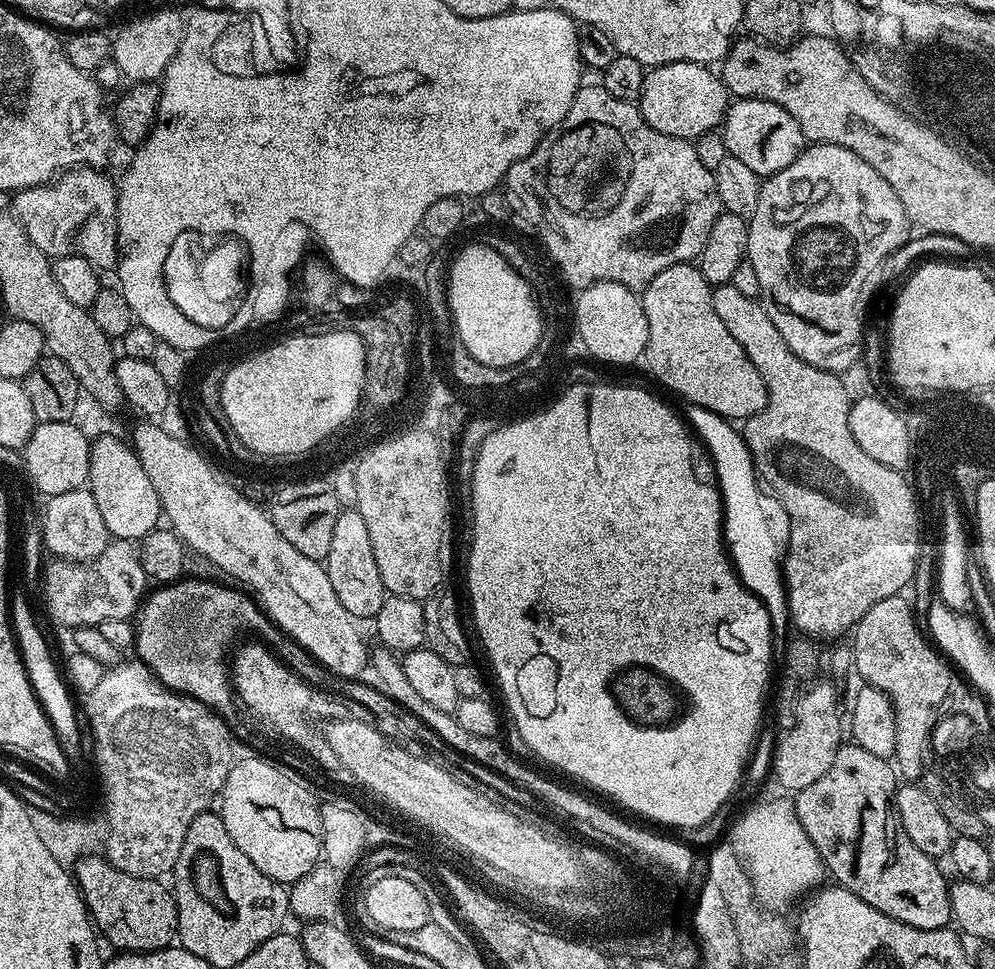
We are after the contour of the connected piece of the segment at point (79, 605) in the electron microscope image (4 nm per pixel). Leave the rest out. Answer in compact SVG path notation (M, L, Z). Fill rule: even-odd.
M113 539L93 560L57 560L56 566L47 563L42 568L44 578L44 604L48 607L48 616L56 624L75 630L78 628L94 628L106 618L122 618L132 620L135 617L149 587L150 581L142 570L142 562L137 545L131 540Z

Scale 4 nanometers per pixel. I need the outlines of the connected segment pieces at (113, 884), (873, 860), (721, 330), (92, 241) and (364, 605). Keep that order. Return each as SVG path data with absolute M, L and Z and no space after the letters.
M103 855L82 856L74 865L76 887L84 897L88 907L88 915L99 935L109 940L113 949L120 952L153 952L159 948L167 948L177 939L176 934L176 897L167 887L160 885L156 878L142 878L134 874L126 874L118 870Z
M855 742L841 743L834 766L826 770L821 780L795 793L798 822L802 822L802 828L806 830L810 842L814 842L825 869L836 879L833 881L839 887L848 888L858 894L862 902L874 906L874 910L882 910L882 914L898 922L906 922L906 926L922 930L947 928L952 920L948 893L950 880L940 873L936 865L939 863L933 857L922 854L922 850L918 850L918 846L906 838L906 830L902 830L902 822L896 817L894 807L898 787L895 775L897 773L889 761L862 750L862 746Z
M695 263L675 264L658 278L654 278L642 289L644 313L648 337L642 357L642 364L648 367L648 372L660 384L665 384L672 392L677 392L689 405L705 408L714 414L724 417L729 422L743 422L758 414L766 406L768 391L762 382L762 374L746 358L746 350L738 346L738 338L726 330L722 318L714 311L712 301L713 285L706 282Z
M83 168L69 169L61 173L55 181L40 184L38 187L24 188L13 195L12 205L16 214L16 221L22 226L22 230L49 258L57 256L77 256L86 258L98 270L115 269L118 254L118 238L116 237L116 210L118 191L114 180L104 176L99 169Z
M341 510L338 522L334 522L334 539L330 542L330 554L326 561L330 586L338 594L338 602L346 606L353 618L371 621L382 610L385 598L382 574L378 574L378 562L374 562L374 549L370 546L370 534L362 514L355 510Z

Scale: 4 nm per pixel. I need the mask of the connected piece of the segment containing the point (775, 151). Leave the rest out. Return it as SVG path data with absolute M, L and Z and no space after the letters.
M733 99L728 105L728 113L724 115L722 135L728 154L738 158L738 162L743 162L761 178L786 170L786 166L790 166L790 162L794 162L794 158L798 158L806 147L804 132L798 122L794 122L782 106L769 100Z

